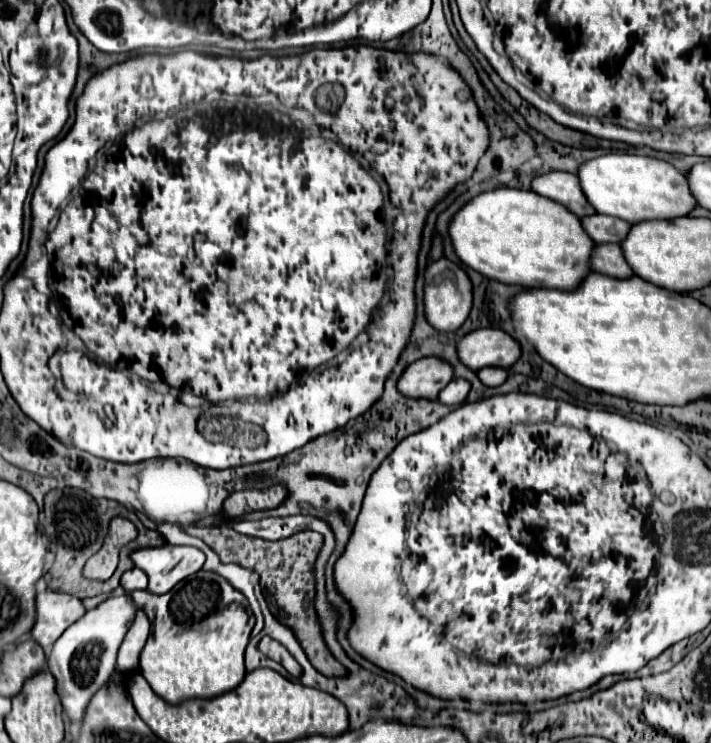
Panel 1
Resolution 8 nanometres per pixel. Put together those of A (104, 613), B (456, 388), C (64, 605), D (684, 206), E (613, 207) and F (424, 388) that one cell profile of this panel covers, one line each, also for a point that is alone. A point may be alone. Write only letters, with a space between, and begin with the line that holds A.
A
B
C
D E
F

